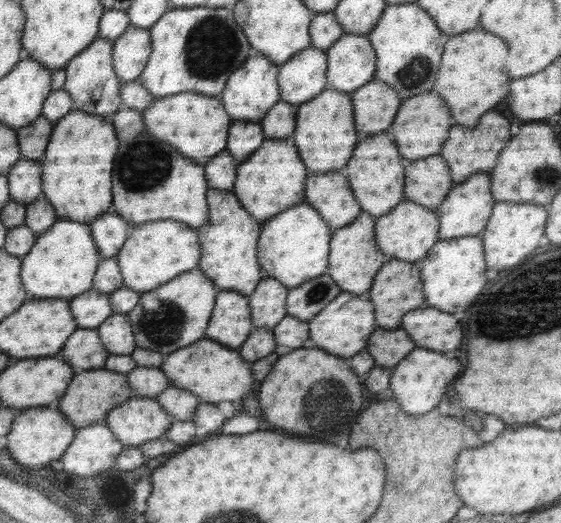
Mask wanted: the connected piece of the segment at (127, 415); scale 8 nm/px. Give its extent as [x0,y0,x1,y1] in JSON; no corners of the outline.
[106,398,172,446]

